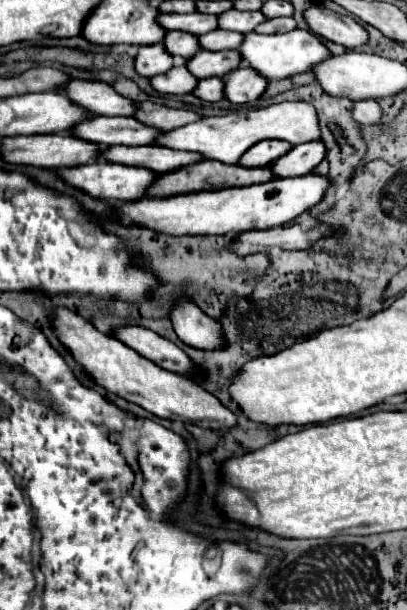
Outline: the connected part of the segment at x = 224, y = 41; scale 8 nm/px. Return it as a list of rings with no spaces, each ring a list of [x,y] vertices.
[[[215,29],[211,33],[205,33],[199,37],[199,41],[203,41],[203,49],[209,51],[223,51],[223,49],[239,49],[239,45],[243,43],[243,33],[235,33],[235,31],[225,31],[225,29]]]

